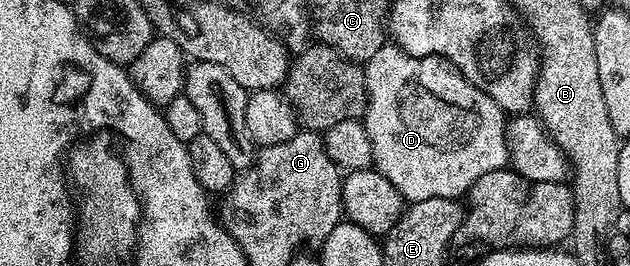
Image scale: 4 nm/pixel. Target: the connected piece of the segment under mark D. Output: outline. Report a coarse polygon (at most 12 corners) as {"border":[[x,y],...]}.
{"border":[[445,58],[364,63],[372,169],[406,203],[509,166],[505,111]]}

